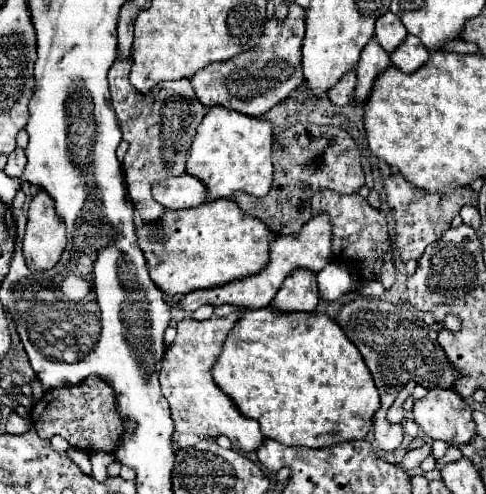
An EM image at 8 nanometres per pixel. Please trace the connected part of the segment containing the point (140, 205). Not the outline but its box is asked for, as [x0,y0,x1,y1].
[109,57,207,223]

